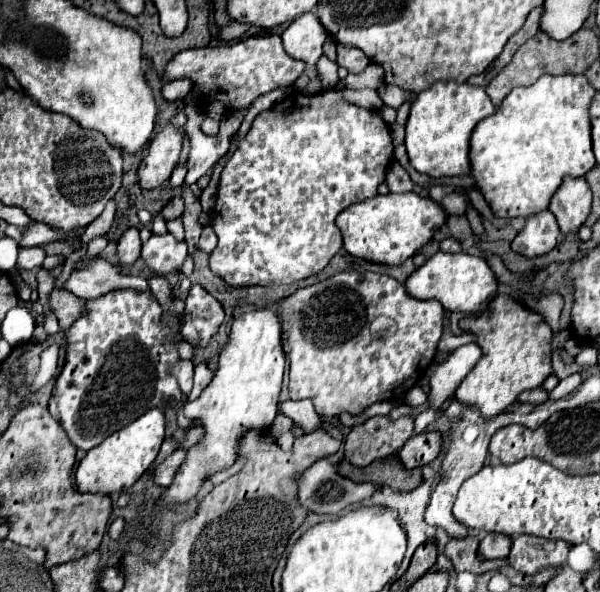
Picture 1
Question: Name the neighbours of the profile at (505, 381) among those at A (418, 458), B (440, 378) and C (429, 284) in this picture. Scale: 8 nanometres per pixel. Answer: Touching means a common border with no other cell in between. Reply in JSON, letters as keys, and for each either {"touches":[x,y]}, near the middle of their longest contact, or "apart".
{"A":"apart","B":{"touches":[473,367]},"C":{"touches":[484,308]}}

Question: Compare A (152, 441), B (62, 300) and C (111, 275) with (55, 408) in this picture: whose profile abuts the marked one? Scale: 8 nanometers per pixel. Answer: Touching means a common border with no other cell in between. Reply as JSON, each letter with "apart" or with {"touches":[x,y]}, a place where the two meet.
{"A":{"touches":[126,424]},"B":{"touches":[81,315]},"C":{"touches":[117,291]}}

